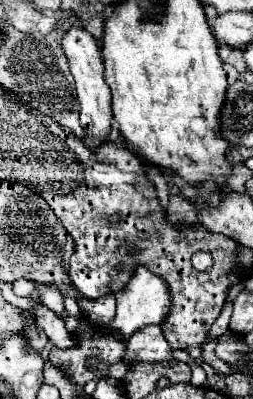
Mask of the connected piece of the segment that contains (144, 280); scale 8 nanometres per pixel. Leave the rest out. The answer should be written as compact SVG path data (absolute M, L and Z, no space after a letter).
M138 266L134 268L134 274L130 278L130 282L114 294L116 296L116 318L110 324L112 330L118 332L120 338L128 338L128 334L132 330L138 330L146 324L162 324L162 320L166 318L166 312L170 308L170 294L166 288L166 282L158 276L154 276L146 266Z

